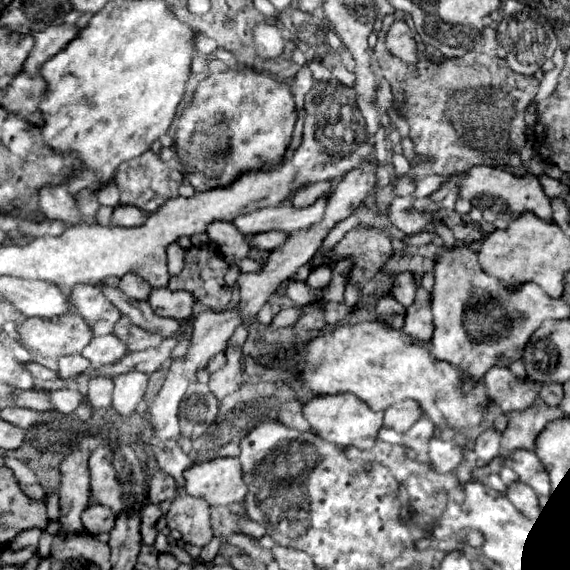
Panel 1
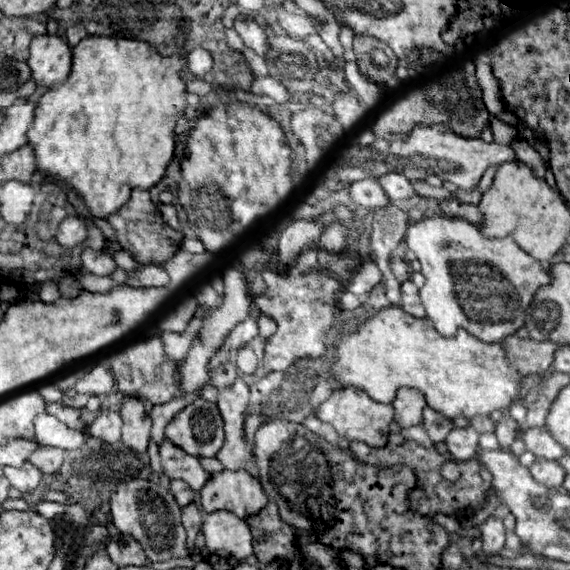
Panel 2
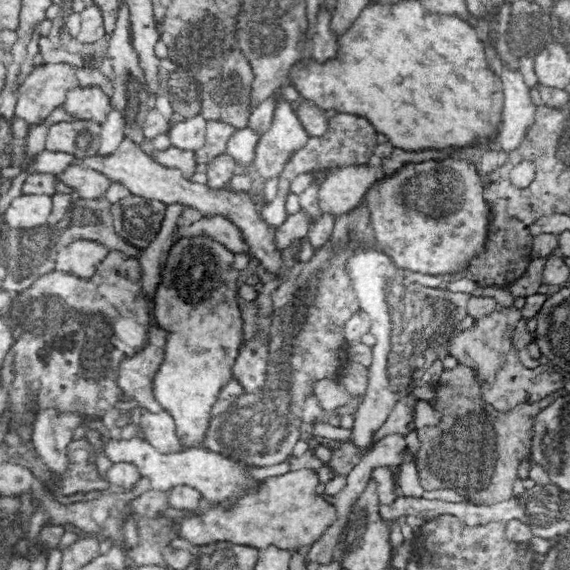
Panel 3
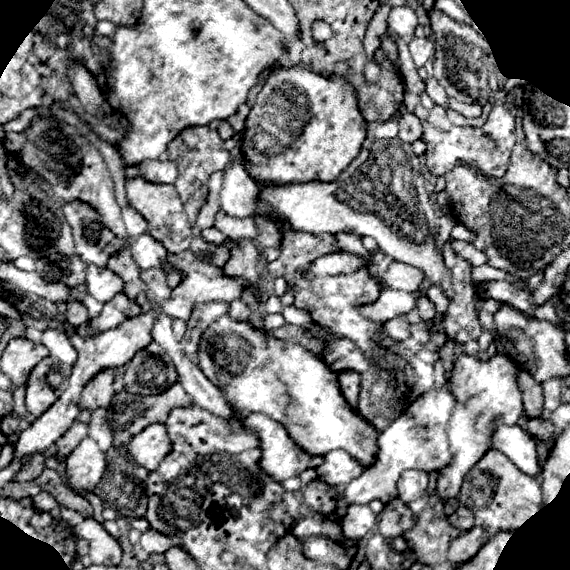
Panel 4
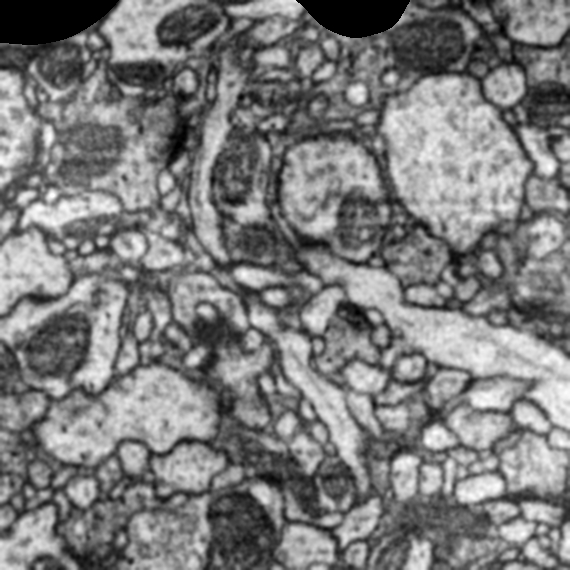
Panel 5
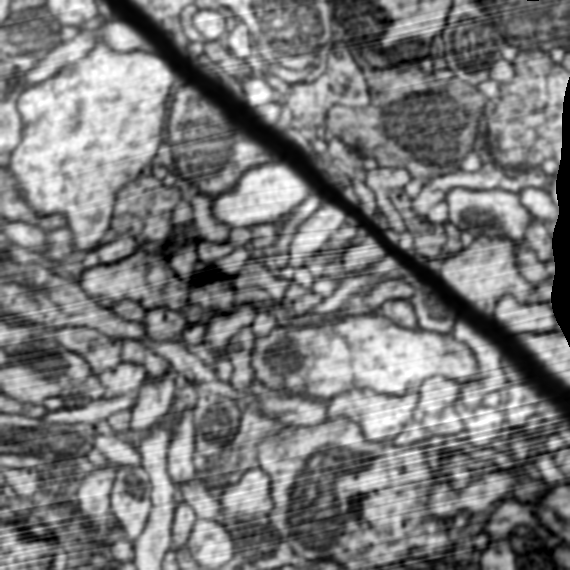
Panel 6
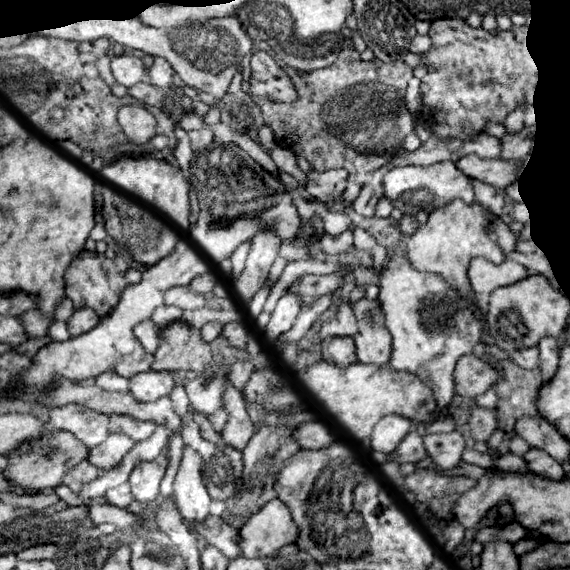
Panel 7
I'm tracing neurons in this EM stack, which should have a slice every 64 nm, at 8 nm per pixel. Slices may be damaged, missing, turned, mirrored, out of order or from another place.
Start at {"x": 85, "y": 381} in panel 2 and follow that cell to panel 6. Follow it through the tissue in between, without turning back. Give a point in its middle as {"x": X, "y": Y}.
{"x": 128, "y": 378}

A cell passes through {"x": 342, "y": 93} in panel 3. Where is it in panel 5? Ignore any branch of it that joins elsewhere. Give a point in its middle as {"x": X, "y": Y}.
{"x": 457, "y": 168}

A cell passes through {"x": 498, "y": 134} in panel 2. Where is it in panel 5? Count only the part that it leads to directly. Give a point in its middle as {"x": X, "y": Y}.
{"x": 26, "y": 196}

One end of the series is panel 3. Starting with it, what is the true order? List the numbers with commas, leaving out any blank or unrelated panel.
3, 4, 6, 7, 1, 5, 2

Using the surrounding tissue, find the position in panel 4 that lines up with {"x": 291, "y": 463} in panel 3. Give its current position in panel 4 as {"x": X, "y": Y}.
{"x": 439, "y": 374}

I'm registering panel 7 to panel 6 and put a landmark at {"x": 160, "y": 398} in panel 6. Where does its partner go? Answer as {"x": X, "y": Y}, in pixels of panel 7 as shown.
{"x": 159, "y": 457}

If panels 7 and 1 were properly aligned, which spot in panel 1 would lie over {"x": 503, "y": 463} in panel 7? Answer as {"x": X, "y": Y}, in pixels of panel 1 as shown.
{"x": 492, "y": 486}

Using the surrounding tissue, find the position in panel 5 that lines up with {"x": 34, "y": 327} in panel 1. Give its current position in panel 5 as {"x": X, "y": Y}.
{"x": 505, "y": 422}

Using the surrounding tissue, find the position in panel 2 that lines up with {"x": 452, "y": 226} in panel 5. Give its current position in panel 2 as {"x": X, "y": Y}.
{"x": 108, "y": 199}

